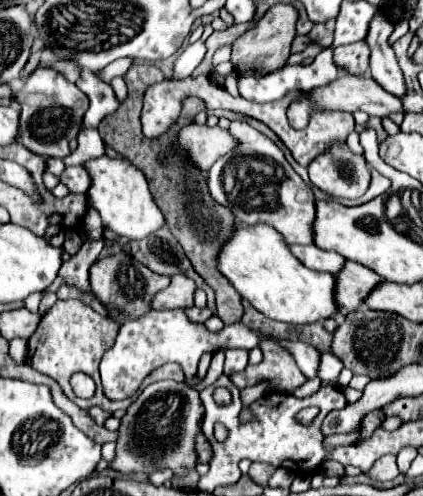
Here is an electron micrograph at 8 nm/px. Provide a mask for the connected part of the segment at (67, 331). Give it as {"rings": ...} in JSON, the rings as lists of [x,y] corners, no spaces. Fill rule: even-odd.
{"rings":[[[57,300],[57,304],[41,318],[37,330],[29,338],[29,352],[27,352],[27,362],[25,364],[31,366],[33,370],[39,370],[39,372],[51,376],[63,388],[65,396],[71,402],[75,402],[79,408],[99,406],[99,408],[103,408],[107,412],[115,412],[117,408],[127,408],[135,400],[135,396],[133,396],[133,398],[127,398],[127,400],[113,402],[113,400],[105,398],[105,394],[101,390],[99,362],[101,362],[105,350],[109,350],[113,346],[115,336],[117,336],[117,324],[109,322],[107,316],[97,314],[91,306],[83,304],[81,300]],[[75,372],[85,372],[95,380],[97,392],[95,392],[95,396],[91,400],[77,398],[71,392],[69,378]]]}

